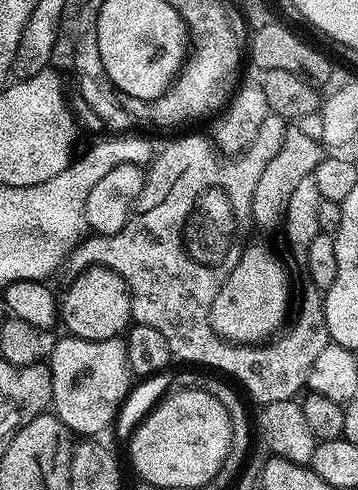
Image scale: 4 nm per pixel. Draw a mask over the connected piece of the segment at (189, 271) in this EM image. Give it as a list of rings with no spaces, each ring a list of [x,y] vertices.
[[[268,115],[255,143],[241,158],[229,159],[229,164],[216,161],[217,153],[204,136],[170,141],[155,153],[147,169],[142,200],[148,205],[144,212],[137,211],[131,216],[118,234],[92,234],[81,240],[66,261],[67,271],[72,274],[97,266],[114,270],[124,279],[132,296],[135,323],[154,326],[158,334],[164,335],[177,361],[185,360],[185,365],[203,366],[217,373],[225,372],[220,373],[225,377],[233,376],[228,378],[245,393],[248,391],[260,406],[299,397],[305,391],[310,366],[314,366],[318,354],[330,342],[324,292],[311,282],[305,283],[304,301],[296,321],[295,316],[291,321],[292,329],[290,324],[287,331],[263,346],[227,343],[217,336],[210,322],[210,306],[249,239],[254,186],[262,170],[278,154],[285,127],[280,116]]]

